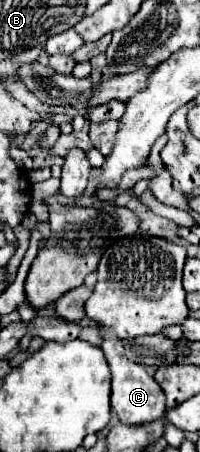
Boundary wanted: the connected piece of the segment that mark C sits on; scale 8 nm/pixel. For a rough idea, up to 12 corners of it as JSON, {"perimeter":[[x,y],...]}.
{"perimeter":[[98,327],[112,369],[112,409],[124,425],[166,413],[164,391]]}

